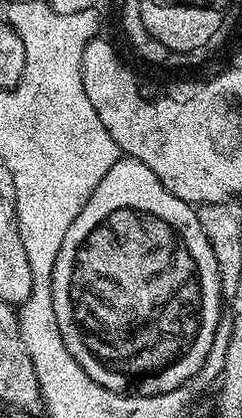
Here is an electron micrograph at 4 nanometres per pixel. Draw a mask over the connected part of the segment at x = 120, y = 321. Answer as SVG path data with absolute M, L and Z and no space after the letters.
M118 157L115 165L107 169L107 177L95 185L95 193L83 205L79 217L71 221L71 229L63 237L63 245L59 245L59 257L55 257L53 270L53 304L55 305L55 321L59 321L59 333L63 337L63 345L67 345L67 353L79 361L83 373L91 377L91 381L99 381L112 391L132 393L135 395L158 395L167 393L176 387L183 387L201 371L201 366L211 353L211 345L215 341L215 331L222 326L221 320L221 278L219 277L219 261L215 261L215 253L211 249L211 241L207 241L207 233L203 233L203 225L199 225L197 207L194 204L175 197L137 159Z

